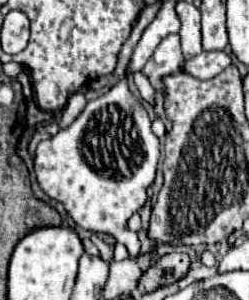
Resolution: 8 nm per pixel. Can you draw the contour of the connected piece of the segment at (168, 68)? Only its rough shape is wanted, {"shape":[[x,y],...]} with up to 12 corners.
{"shape":[[170,34],[146,62],[142,72],[154,90],[160,78],[180,72],[184,56],[178,34]]}

